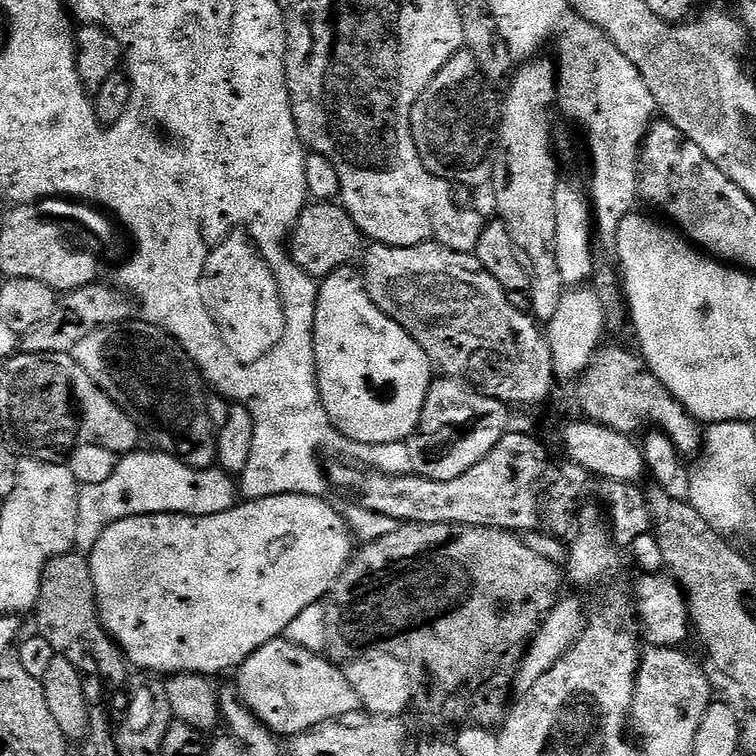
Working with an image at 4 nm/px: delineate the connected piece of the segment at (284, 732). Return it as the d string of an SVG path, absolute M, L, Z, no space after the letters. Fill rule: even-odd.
M283 638L272 640L266 646L254 650L254 654L250 654L250 658L246 658L246 662L242 662L240 667L235 669L235 676L234 687L240 701L252 711L258 722L265 724L280 738L299 736L300 733L308 732L320 724L336 722L341 718L351 717L348 716L351 712L361 711L358 694L354 694L354 686L346 682L343 667L333 664L323 655L302 650L302 646L294 646Z

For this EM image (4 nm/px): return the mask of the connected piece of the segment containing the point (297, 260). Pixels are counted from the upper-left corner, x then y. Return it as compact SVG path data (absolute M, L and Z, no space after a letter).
M312 202L300 211L286 247L292 263L298 265L307 275L323 278L337 268L351 265L351 260L356 255L356 259L361 255L360 243L362 237L358 226L344 207L336 202Z

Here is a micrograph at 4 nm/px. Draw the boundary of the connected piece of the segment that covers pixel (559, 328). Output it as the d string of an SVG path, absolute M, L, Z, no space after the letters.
M576 286L565 291L562 302L558 302L558 311L554 318L546 321L548 345L552 351L552 371L557 377L572 380L579 377L592 363L606 333L604 316L598 294L591 286Z

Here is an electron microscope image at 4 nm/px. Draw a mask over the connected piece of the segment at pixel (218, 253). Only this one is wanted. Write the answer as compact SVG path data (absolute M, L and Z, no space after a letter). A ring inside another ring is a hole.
M235 232L209 251L200 276L203 304L212 313L226 348L240 364L253 364L272 352L285 330L285 314L277 282L269 263L262 259L249 237Z

